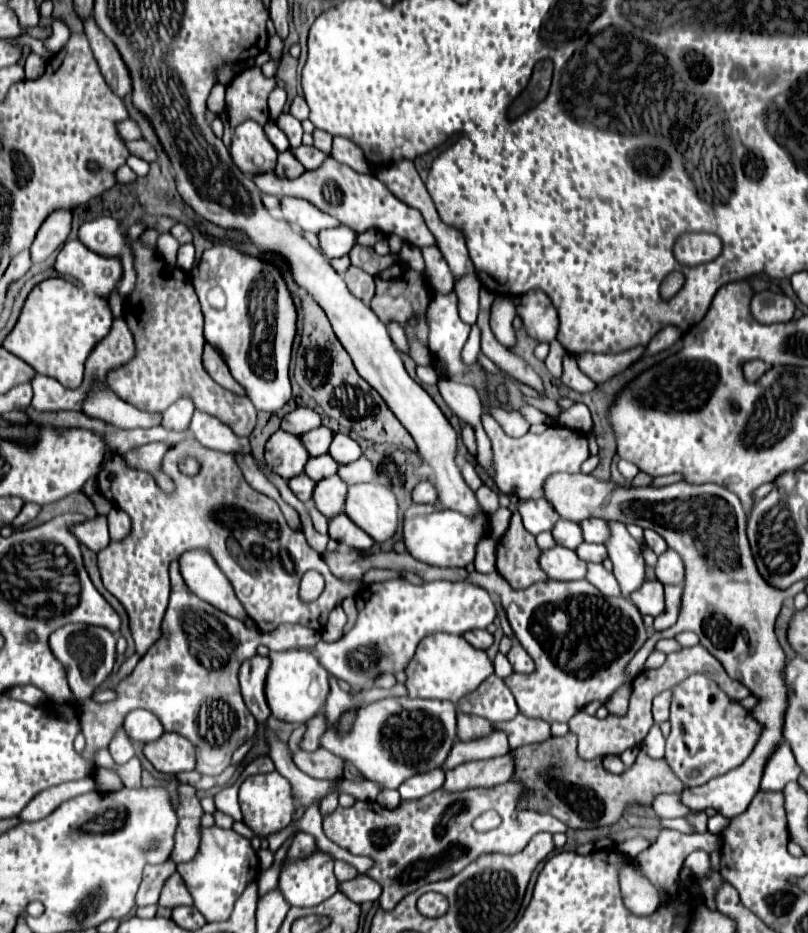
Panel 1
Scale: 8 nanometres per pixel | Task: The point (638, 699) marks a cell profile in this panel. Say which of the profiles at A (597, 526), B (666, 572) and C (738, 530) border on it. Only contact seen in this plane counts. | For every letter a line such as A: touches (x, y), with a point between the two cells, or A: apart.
A: apart
B: apart
C: touches (724, 669)

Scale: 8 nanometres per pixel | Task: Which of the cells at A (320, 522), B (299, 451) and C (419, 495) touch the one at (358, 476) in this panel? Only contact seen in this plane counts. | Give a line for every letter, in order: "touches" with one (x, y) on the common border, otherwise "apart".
A: apart
B: apart
C: apart

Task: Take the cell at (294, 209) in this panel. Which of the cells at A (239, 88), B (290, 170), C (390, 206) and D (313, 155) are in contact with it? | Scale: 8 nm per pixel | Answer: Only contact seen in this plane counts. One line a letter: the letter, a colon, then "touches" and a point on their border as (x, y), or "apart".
A: apart
B: apart
C: touches (314, 205)
D: apart

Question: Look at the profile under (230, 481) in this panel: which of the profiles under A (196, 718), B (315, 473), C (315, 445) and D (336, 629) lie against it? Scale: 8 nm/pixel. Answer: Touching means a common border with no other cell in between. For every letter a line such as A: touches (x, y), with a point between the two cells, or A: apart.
A: touches (166, 607)
B: apart
C: apart
D: touches (328, 617)

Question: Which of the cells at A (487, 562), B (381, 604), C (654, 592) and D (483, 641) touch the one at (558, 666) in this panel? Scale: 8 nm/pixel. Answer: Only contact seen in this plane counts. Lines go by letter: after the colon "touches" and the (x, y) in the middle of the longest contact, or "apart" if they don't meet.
A: touches (485, 573)
B: touches (481, 587)
C: touches (635, 606)
D: apart

